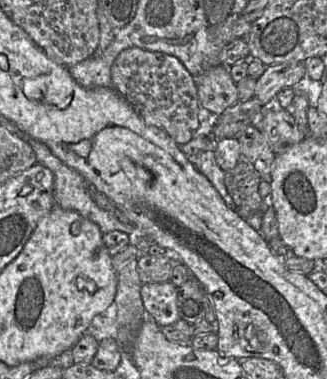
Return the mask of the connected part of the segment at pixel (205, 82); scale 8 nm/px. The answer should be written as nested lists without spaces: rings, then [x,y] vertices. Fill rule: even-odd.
[[[218,64],[195,77],[199,103],[214,115],[220,115],[239,101],[236,83],[228,68]]]

